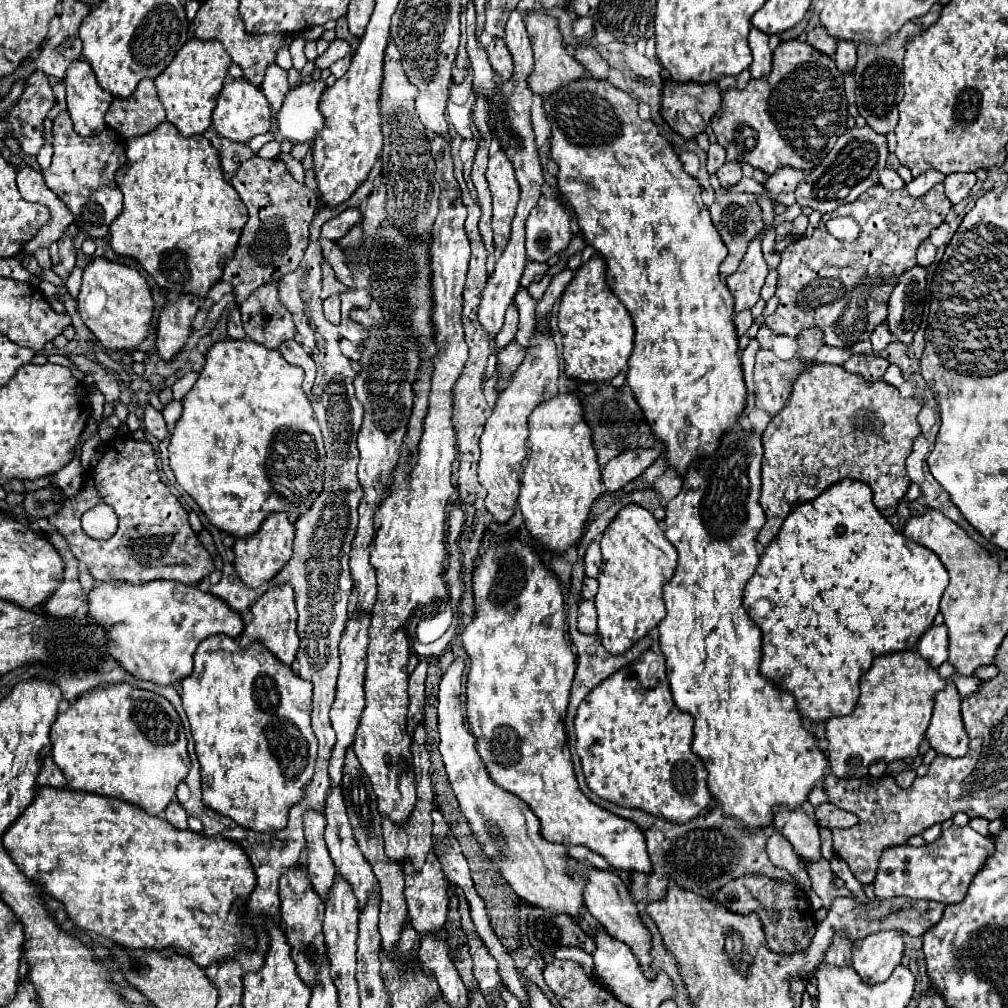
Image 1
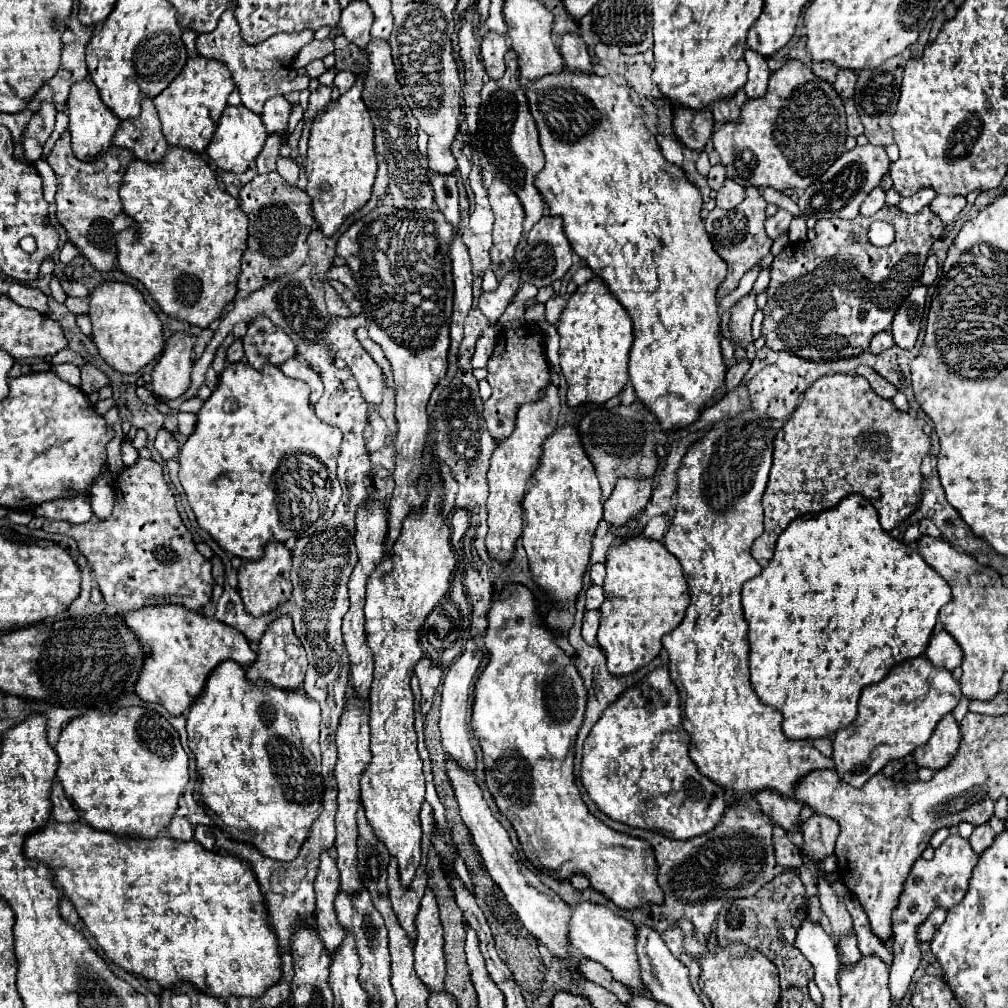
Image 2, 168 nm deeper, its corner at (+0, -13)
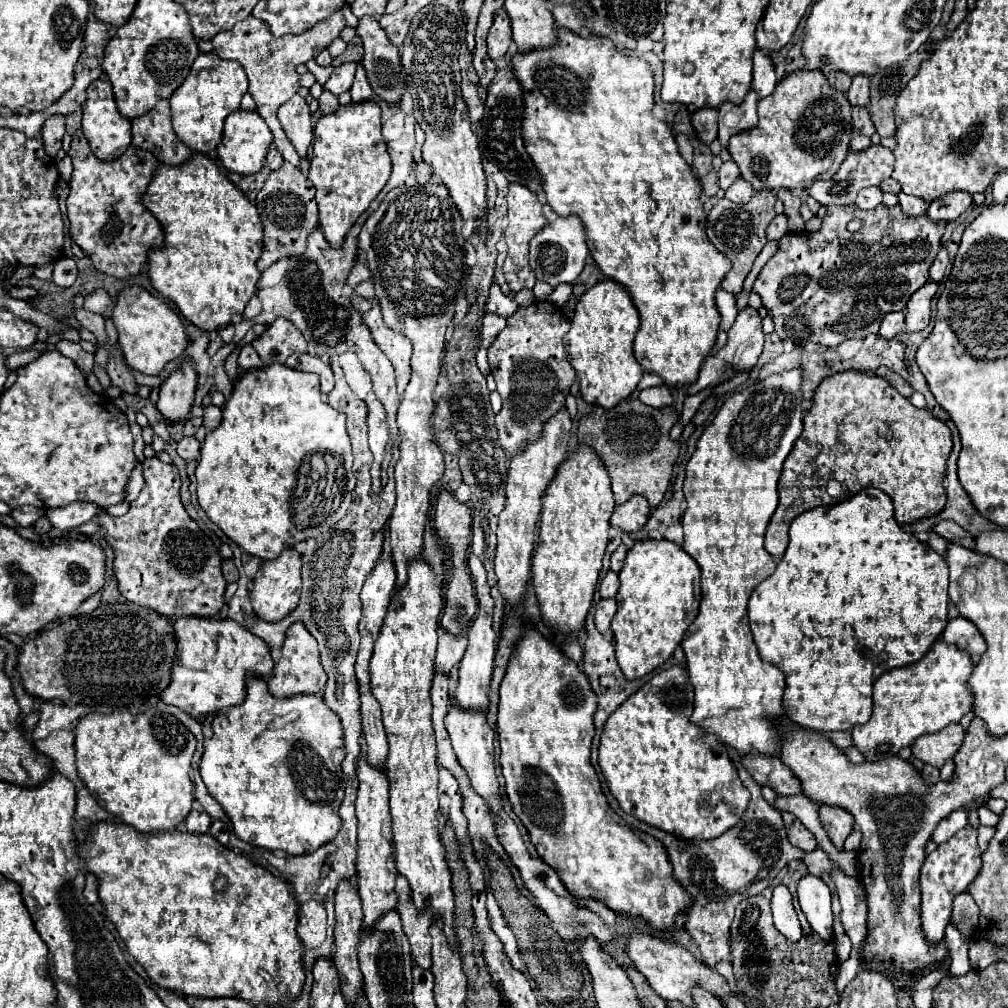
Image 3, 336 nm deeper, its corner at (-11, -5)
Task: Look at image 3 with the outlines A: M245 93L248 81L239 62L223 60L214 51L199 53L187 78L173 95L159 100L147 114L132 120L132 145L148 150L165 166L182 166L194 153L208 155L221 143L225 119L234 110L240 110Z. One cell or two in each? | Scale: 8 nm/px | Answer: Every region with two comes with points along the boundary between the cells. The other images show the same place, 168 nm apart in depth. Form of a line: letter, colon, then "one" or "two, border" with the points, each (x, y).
A: two, border (168, 99), (171, 127), (174, 134), (193, 153)

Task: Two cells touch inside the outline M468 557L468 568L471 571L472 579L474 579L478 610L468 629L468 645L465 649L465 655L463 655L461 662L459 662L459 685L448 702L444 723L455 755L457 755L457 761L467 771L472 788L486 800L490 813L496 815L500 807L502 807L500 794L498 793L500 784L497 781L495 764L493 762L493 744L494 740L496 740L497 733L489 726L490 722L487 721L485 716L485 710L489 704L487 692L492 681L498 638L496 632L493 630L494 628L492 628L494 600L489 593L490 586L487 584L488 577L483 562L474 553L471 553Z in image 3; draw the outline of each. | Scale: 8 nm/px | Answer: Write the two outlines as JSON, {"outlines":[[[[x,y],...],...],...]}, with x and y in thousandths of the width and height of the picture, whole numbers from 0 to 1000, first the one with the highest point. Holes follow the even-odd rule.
{"outlines":[[[[470,549],[466,550],[464,555],[464,563],[467,566],[468,574],[470,574],[470,583],[474,596],[474,605],[471,608],[468,619],[464,624],[464,640],[461,644],[461,650],[455,657],[455,676],[453,684],[449,689],[451,697],[460,704],[476,705],[482,704],[485,698],[484,686],[488,676],[488,667],[490,655],[492,652],[493,630],[488,623],[488,611],[490,595],[485,588],[485,579],[483,579],[483,569],[479,562],[479,558]]],[[[447,690],[444,696],[443,709],[441,709],[440,717],[451,749],[453,749],[453,755],[455,755],[455,758],[463,765],[468,782],[482,794],[486,807],[492,809],[496,801],[498,801],[496,788],[494,787],[496,778],[493,775],[491,758],[489,756],[489,738],[490,734],[492,734],[493,727],[485,720],[486,716],[483,715],[481,708],[481,704],[468,705],[454,701],[450,691]]]]}

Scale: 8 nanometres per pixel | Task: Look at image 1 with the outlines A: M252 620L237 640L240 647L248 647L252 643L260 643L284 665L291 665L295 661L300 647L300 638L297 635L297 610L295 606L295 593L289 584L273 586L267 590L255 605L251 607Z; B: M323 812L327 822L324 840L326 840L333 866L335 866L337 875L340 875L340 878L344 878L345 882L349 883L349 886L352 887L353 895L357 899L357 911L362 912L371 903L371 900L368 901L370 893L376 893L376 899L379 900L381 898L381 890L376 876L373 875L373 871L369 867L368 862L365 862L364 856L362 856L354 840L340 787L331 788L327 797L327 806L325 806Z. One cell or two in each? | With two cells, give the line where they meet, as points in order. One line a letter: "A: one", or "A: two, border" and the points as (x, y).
A: one
B: one

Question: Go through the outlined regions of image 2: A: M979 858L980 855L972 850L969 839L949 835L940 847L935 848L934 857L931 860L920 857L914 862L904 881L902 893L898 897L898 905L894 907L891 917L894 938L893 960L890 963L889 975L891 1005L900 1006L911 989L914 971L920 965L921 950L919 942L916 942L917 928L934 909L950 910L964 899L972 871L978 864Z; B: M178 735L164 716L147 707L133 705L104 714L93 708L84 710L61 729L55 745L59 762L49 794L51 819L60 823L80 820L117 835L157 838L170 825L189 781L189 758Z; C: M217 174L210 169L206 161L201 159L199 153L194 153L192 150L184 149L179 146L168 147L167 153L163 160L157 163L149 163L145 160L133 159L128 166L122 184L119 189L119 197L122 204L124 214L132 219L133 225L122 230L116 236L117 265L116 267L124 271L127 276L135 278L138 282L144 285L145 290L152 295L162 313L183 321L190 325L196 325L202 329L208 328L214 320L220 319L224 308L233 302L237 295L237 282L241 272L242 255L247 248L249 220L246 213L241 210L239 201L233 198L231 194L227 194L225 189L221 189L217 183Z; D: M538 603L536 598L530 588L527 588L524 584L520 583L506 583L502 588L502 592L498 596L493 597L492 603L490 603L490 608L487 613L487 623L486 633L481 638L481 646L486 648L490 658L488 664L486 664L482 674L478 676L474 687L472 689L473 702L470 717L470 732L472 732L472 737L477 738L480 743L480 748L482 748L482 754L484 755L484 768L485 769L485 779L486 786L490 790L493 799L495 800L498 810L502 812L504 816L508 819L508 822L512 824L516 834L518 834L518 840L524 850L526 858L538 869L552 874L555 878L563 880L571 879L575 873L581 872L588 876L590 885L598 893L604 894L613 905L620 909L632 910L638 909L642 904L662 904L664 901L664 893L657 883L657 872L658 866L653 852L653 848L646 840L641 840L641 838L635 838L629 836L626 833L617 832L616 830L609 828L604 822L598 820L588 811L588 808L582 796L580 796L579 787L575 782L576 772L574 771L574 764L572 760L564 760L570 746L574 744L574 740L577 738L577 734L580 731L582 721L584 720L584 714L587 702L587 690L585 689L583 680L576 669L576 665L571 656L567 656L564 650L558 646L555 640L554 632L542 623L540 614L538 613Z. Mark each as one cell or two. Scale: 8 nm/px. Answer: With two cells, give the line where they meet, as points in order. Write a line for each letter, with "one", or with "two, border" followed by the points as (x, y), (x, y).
A: one
B: two, border (56, 780), (59, 782), (64, 795), (73, 805), (80, 819)
C: one
D: one

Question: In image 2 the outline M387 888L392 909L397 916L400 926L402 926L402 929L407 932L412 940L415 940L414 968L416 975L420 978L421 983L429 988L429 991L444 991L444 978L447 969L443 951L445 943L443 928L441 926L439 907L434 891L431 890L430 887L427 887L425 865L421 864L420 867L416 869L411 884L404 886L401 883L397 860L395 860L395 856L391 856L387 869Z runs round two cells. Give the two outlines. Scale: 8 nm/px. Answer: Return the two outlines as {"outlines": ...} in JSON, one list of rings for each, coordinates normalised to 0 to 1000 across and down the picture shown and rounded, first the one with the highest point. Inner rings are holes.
{"outlines":[[[[388,849],[384,862],[384,881],[389,902],[397,919],[409,933],[412,933],[414,928],[412,909],[415,907],[417,896],[422,887],[422,881],[424,881],[422,858],[418,857],[413,862],[408,877],[401,879],[398,876],[394,853],[392,853],[392,849]]],[[[427,880],[422,887],[412,909],[414,928],[411,938],[411,960],[418,975],[426,983],[440,983],[442,951],[440,950],[439,921],[436,909],[436,900]]]]}

